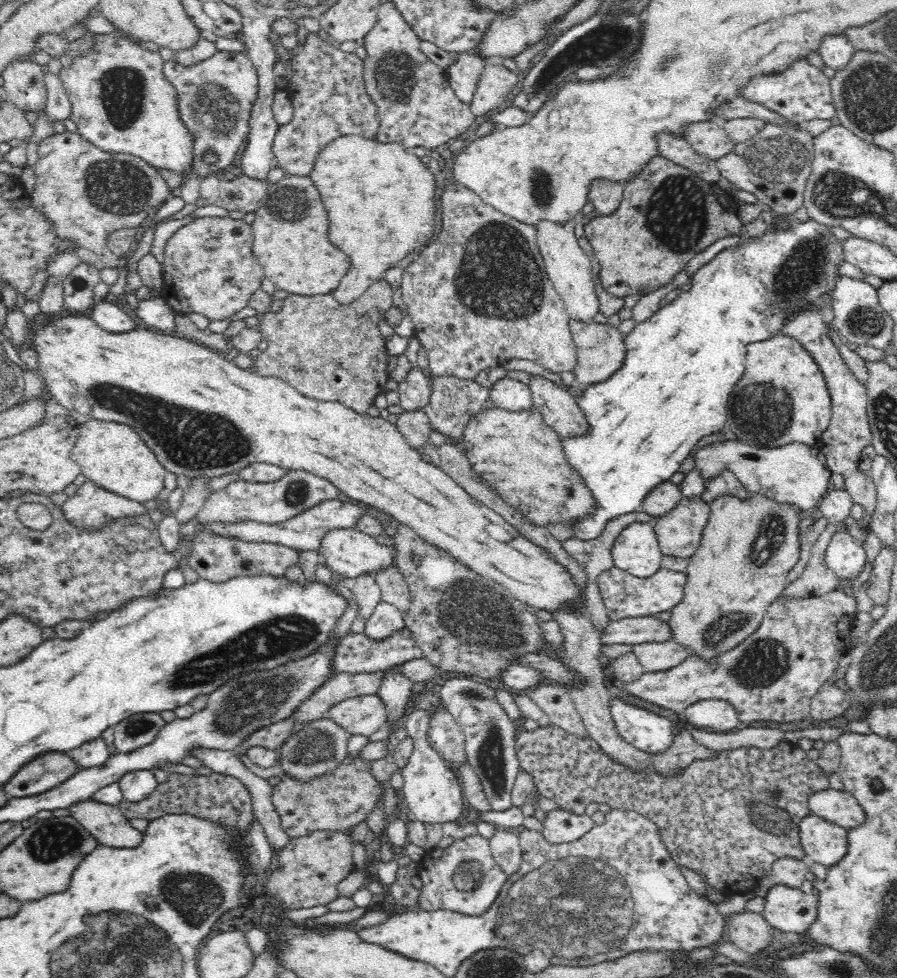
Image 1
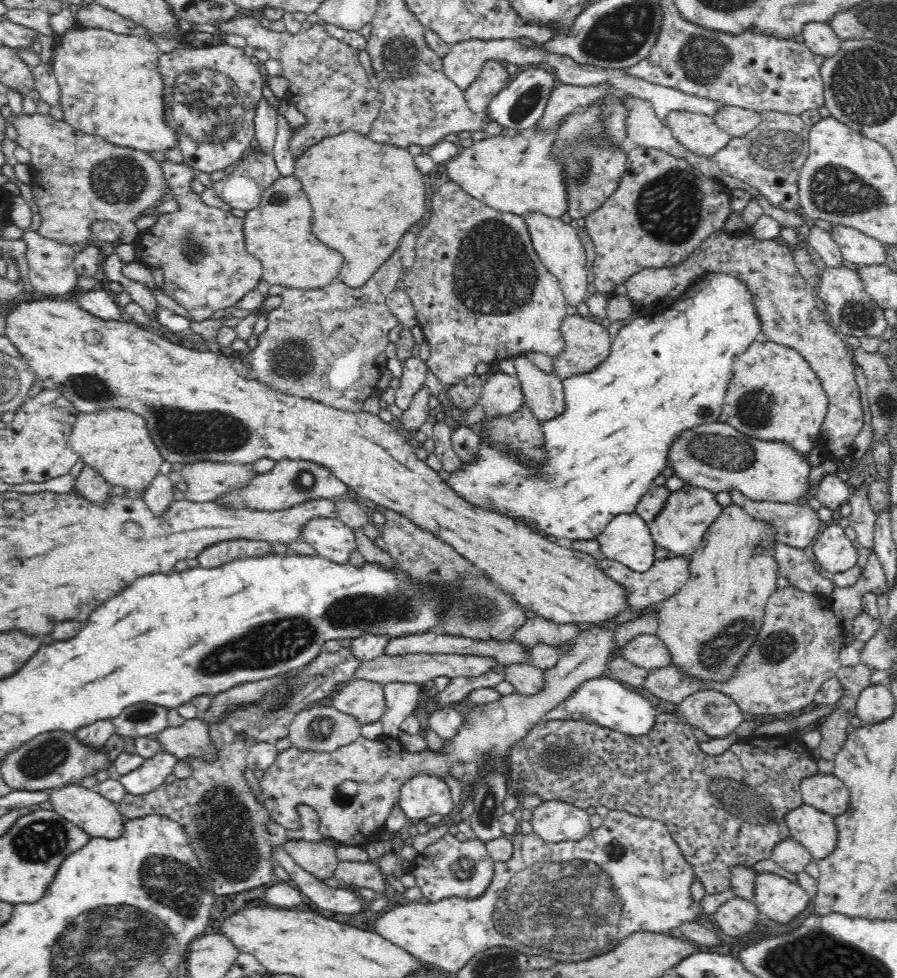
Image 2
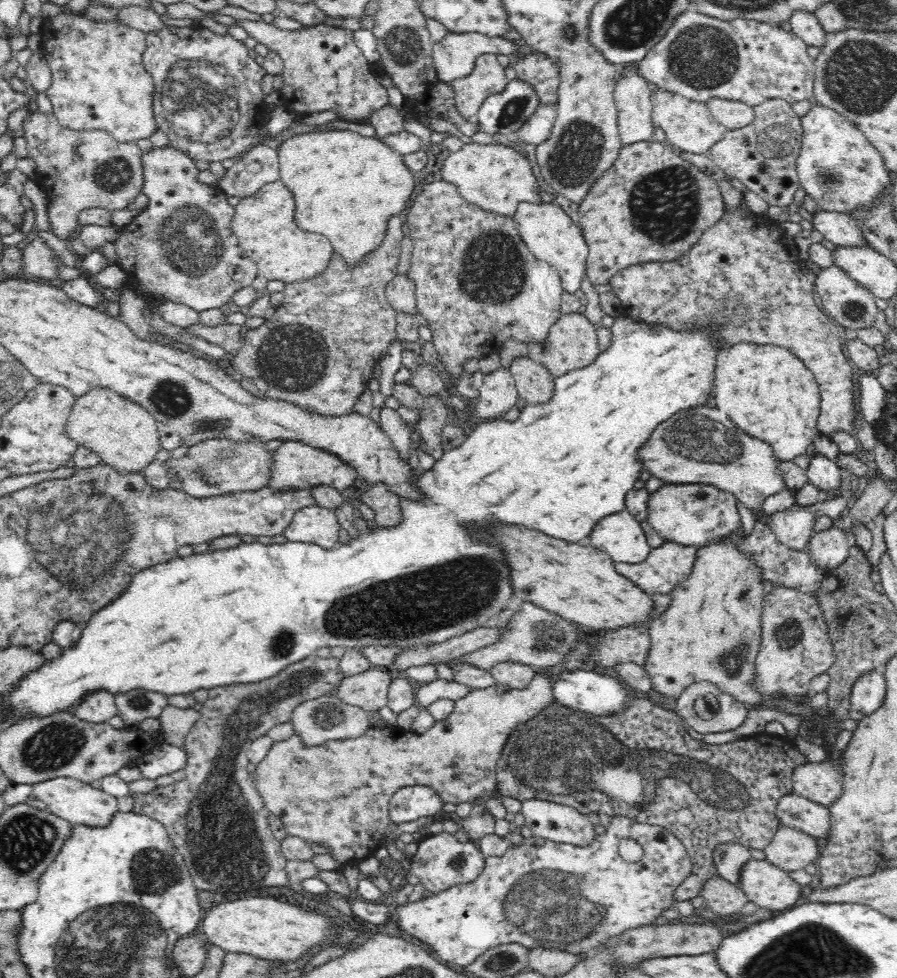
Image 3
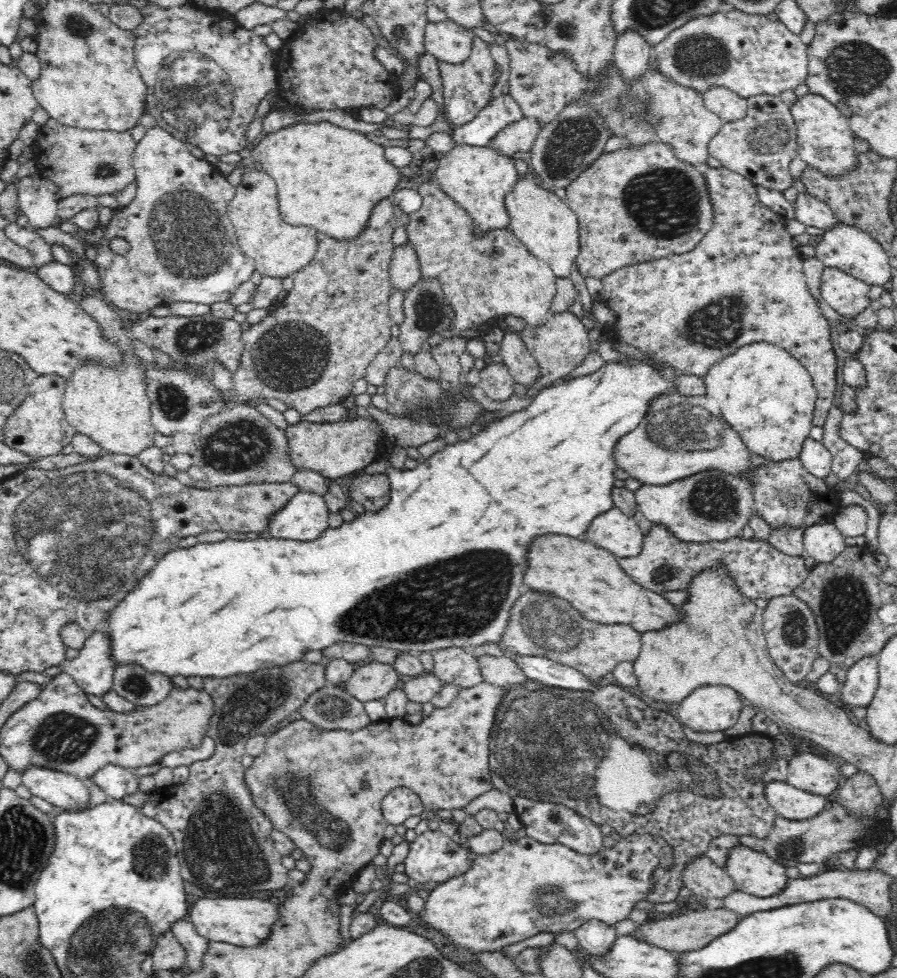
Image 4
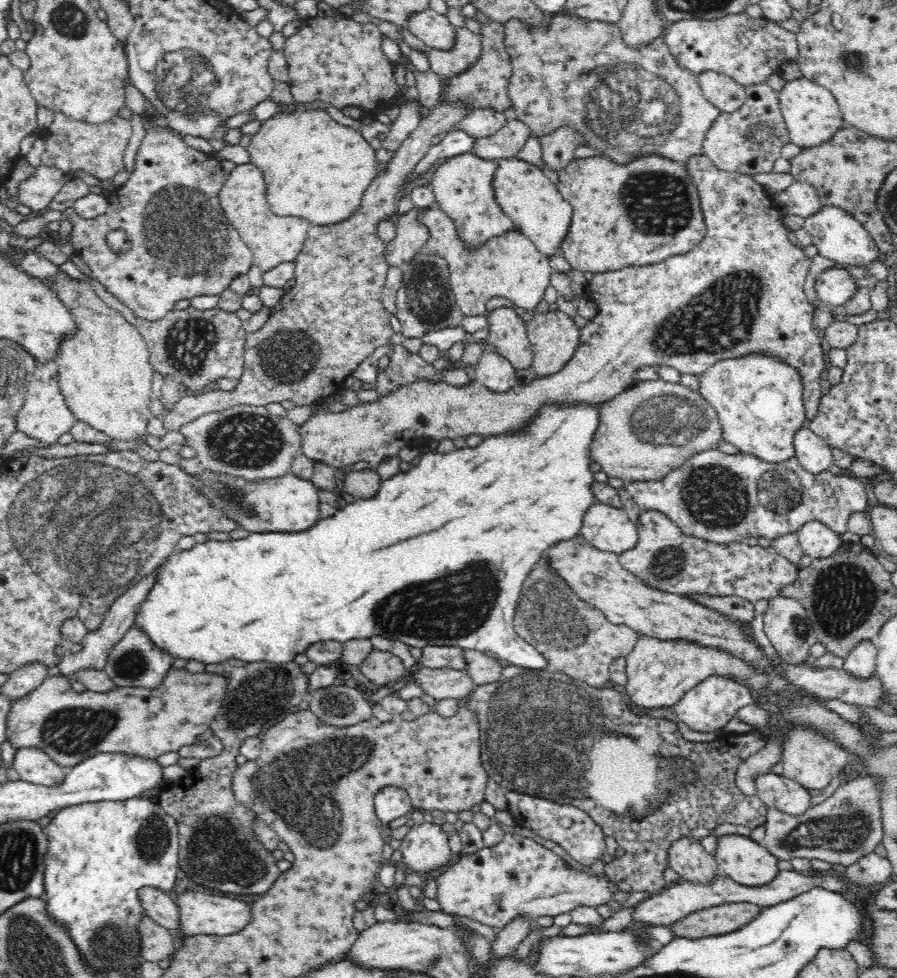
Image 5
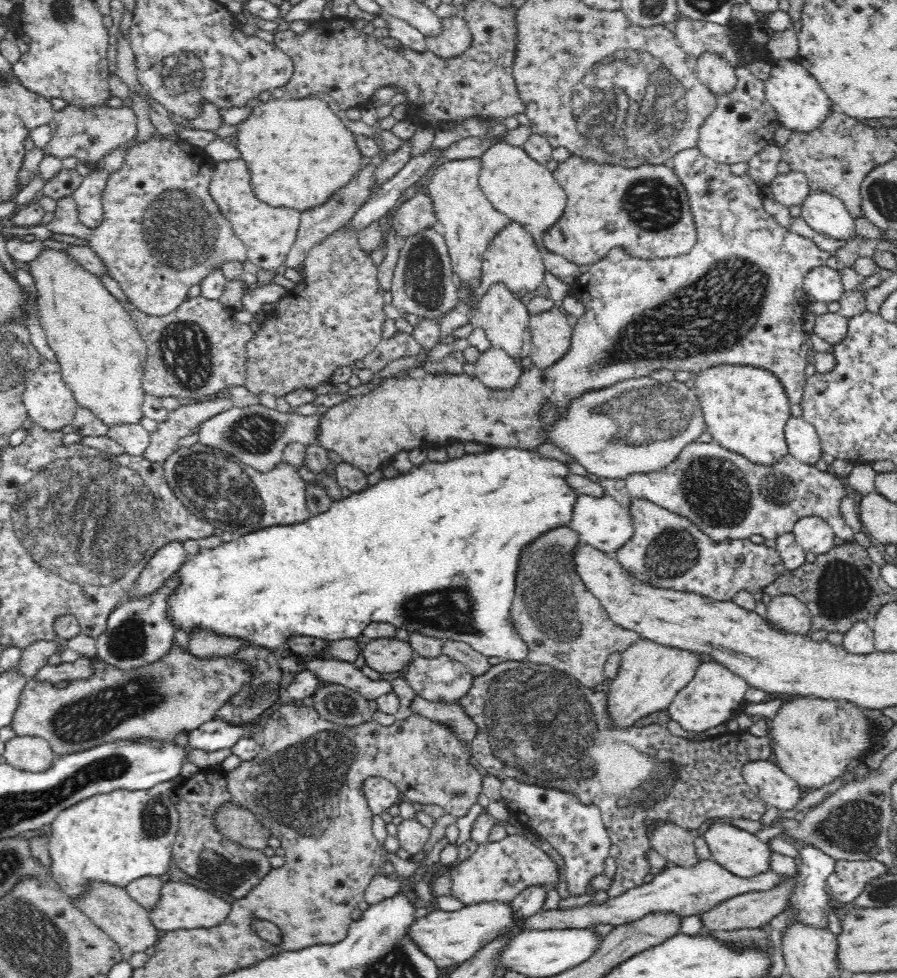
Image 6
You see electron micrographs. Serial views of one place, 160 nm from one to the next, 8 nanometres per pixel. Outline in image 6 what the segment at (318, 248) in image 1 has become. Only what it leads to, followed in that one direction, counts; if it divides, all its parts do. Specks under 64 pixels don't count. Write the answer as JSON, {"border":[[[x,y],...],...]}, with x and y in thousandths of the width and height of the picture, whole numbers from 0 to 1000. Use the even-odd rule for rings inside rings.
{"border":[[[272,163],[240,165],[237,174],[233,197],[263,241],[274,251],[275,266],[294,277],[307,277],[310,272],[317,271],[333,236],[336,217],[321,212],[305,213],[292,207],[284,199],[281,179]]]}

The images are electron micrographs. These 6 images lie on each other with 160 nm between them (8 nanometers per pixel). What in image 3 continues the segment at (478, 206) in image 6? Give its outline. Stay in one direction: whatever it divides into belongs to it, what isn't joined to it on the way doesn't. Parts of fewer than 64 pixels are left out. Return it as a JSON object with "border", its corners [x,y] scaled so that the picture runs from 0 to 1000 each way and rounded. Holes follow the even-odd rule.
{"border":[[[528,144],[517,147],[511,155],[503,155],[493,169],[489,183],[506,188],[521,207],[555,220],[572,222],[577,209],[604,207],[604,194],[588,158],[552,145],[535,147]]]}

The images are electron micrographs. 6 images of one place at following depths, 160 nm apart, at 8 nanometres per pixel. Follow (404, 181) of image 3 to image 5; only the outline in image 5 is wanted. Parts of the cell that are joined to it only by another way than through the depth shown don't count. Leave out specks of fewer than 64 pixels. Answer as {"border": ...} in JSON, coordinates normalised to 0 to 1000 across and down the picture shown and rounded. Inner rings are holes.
{"border":[[[355,110],[310,116],[295,123],[275,154],[280,167],[294,179],[297,202],[305,219],[368,231],[385,226],[401,213],[406,197],[423,180],[424,165],[414,146]]]}

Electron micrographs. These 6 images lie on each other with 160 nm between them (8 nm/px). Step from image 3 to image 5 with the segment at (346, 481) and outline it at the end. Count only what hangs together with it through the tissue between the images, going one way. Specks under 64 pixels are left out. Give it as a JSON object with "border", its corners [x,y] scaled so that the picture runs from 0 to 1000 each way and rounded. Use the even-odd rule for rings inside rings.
{"border":[[[785,157],[770,160],[764,164],[765,173],[769,177],[770,183],[774,185],[775,191],[778,193],[783,219],[787,228],[787,241],[765,260],[747,262],[731,270],[720,272],[701,272],[692,274],[688,277],[662,279],[661,286],[654,291],[653,297],[658,305],[667,312],[667,321],[658,327],[652,335],[648,336],[647,348],[642,360],[639,365],[631,371],[627,380],[615,382],[615,384],[599,385],[589,395],[579,395],[577,393],[571,399],[562,402],[553,402],[543,399],[537,393],[532,390],[526,390],[518,397],[508,397],[501,395],[494,390],[488,393],[476,391],[462,391],[453,397],[441,399],[435,405],[425,405],[419,411],[402,412],[400,415],[392,415],[386,421],[372,423],[370,421],[353,422],[348,425],[340,434],[332,437],[332,443],[336,445],[336,463],[339,464],[346,471],[350,473],[361,473],[368,478],[376,480],[385,476],[397,474],[397,472],[410,472],[411,479],[418,480],[426,471],[431,468],[443,466],[452,457],[467,457],[468,454],[476,448],[482,448],[485,451],[496,449],[506,449],[511,447],[521,447],[524,444],[536,446],[537,449],[550,445],[560,445],[562,442],[573,442],[584,437],[600,421],[601,418],[610,412],[676,412],[683,409],[687,404],[693,403],[697,399],[708,391],[709,376],[713,374],[748,374],[758,382],[768,382],[774,384],[783,383],[796,371],[809,368],[812,366],[823,366],[823,364],[832,364],[838,360],[860,360],[866,366],[871,366],[876,372],[889,376],[894,383],[894,392],[896,392],[896,416],[899,416],[899,428],[902,431],[907,431],[907,427],[914,421],[914,409],[916,409],[916,382],[921,378],[919,371],[919,360],[916,359],[916,348],[914,347],[914,337],[907,332],[906,321],[909,314],[901,308],[896,300],[896,290],[901,276],[903,276],[903,265],[896,259],[895,255],[885,253],[885,249],[878,244],[880,235],[873,230],[873,219],[862,208],[858,200],[852,195],[848,188],[841,185],[837,180],[829,179],[819,175],[807,175],[800,173],[797,168]]]}

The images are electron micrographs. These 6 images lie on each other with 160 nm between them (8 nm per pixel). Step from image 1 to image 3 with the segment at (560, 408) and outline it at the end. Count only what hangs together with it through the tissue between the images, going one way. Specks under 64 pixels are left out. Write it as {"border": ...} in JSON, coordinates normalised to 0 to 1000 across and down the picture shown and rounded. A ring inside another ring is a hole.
{"border":[[[575,365],[566,377],[574,387],[574,395],[580,407],[584,408],[588,414],[600,415],[600,413],[611,413],[615,409],[615,404],[620,399],[619,385],[605,372],[594,369],[590,365]]]}

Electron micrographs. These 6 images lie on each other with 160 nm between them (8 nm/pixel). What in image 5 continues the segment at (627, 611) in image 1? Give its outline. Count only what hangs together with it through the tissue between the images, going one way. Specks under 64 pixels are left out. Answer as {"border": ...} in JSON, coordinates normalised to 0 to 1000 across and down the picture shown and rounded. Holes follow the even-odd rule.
{"border":[[[716,524],[713,526],[713,530],[711,530],[711,534],[709,535],[710,543],[712,546],[712,551],[707,560],[702,562],[696,563],[693,566],[689,567],[690,576],[696,580],[700,585],[707,587],[707,589],[711,590],[718,597],[725,599],[725,601],[734,602],[738,605],[751,606],[755,608],[765,608],[765,607],[790,607],[790,609],[825,609],[836,616],[842,617],[844,613],[849,613],[849,611],[854,613],[858,613],[865,611],[871,608],[872,602],[880,597],[883,597],[891,588],[892,581],[887,578],[887,576],[874,571],[866,562],[858,559],[848,559],[846,556],[842,558],[835,557],[832,553],[825,554],[814,554],[809,556],[798,556],[792,554],[790,552],[783,552],[778,549],[774,548],[765,548],[759,543],[759,540],[756,539],[745,528],[738,526],[738,524]]]}

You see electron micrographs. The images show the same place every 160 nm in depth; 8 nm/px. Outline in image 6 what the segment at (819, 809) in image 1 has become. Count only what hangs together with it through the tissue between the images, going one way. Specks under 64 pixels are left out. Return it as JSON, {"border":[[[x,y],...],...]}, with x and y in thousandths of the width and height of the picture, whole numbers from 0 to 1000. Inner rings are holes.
{"border":[[[892,711],[887,716],[875,718],[857,739],[856,753],[860,754],[860,764],[867,784],[892,804],[901,806],[916,806],[921,802],[930,800],[934,793],[945,787],[945,783],[954,775],[962,777],[964,772],[979,762],[970,758],[970,748],[974,741],[963,735],[960,723],[941,716],[923,716]]]}

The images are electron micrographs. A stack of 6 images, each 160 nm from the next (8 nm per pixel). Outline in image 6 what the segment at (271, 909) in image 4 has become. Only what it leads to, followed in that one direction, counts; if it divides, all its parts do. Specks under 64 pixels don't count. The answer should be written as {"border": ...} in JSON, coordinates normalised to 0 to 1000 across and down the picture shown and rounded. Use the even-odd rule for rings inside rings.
{"border":[[[187,902],[181,906],[178,922],[167,933],[167,942],[181,954],[198,953],[198,951],[219,951],[219,949],[239,949],[252,945],[258,931],[256,922],[224,910],[212,904]]]}

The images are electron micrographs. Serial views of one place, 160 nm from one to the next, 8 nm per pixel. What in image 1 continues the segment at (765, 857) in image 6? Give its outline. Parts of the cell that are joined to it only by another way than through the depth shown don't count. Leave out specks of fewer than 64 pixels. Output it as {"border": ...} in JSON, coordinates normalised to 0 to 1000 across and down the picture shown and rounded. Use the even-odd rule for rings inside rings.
{"border":[[[865,906],[863,910],[856,912],[854,916],[854,927],[852,929],[851,939],[861,948],[872,952],[873,954],[899,955],[903,951],[903,947],[911,941],[913,920],[907,915],[901,916],[894,910],[881,909],[875,906]]]}

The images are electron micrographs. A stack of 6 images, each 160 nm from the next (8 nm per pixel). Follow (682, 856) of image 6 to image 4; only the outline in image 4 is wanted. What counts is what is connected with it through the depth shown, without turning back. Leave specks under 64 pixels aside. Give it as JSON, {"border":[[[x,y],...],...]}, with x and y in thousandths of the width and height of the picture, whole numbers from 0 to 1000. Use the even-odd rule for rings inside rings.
{"border":[[[788,875],[780,876],[763,892],[763,906],[778,919],[805,919],[823,912],[815,896]]]}

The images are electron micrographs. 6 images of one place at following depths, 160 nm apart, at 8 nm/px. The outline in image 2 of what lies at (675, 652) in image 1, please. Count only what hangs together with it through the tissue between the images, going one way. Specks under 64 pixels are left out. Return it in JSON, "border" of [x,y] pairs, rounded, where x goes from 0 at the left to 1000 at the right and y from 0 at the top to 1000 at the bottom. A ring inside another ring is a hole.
{"border":[[[715,648],[708,650],[696,665],[689,664],[688,668],[702,678],[725,685],[740,683],[749,679],[749,670],[744,661],[731,648]]]}

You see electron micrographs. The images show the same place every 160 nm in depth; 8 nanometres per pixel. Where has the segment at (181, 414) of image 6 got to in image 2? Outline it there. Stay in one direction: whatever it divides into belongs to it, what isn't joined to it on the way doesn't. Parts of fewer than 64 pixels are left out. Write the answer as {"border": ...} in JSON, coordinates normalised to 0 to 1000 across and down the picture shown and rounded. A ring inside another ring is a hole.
{"border":[[[543,61],[531,82],[518,92],[521,107],[527,116],[542,116],[546,103],[565,86],[569,86],[569,77],[562,65],[556,62]],[[441,256],[441,258],[433,266],[430,266],[430,268],[426,269],[426,272],[412,283],[412,286],[409,286],[408,290],[405,290],[398,296],[388,293],[388,291],[379,287],[378,284],[375,284],[375,286],[358,296],[318,296],[313,302],[313,313],[304,318],[294,318],[298,327],[298,336],[287,346],[285,356],[280,359],[276,358],[276,362],[274,362],[273,370],[279,376],[280,385],[295,392],[297,394],[303,395],[303,398],[308,400],[312,400],[321,404],[337,406],[337,408],[350,409],[351,411],[357,411],[370,417],[380,418],[384,420],[395,422],[404,421],[406,411],[420,401],[420,392],[431,376],[428,358],[430,358],[430,354],[433,354],[433,342],[435,342],[435,337],[441,333],[443,327],[431,314],[429,305],[434,299],[437,299],[440,296],[441,287],[445,283],[447,283],[449,277],[450,274],[448,273],[448,268],[446,267],[446,260],[444,259],[444,256]]]}

